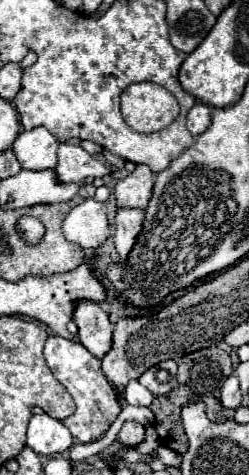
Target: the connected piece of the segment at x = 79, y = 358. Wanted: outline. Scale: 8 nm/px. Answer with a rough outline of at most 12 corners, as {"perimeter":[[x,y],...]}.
{"perimeter":[[50,336],[44,358],[76,402],[64,426],[78,442],[122,410],[82,344]]}

